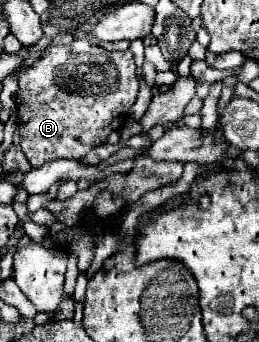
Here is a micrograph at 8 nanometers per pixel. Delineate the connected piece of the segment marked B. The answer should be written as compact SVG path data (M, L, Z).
M83 39L71 45L51 47L43 57L25 69L19 77L17 111L19 111L19 133L21 149L33 167L56 159L77 159L84 157L91 149L107 142L109 134L119 129L129 107L135 103L139 93L139 81L135 73L135 61L131 51L107 51L99 45L91 45Z

